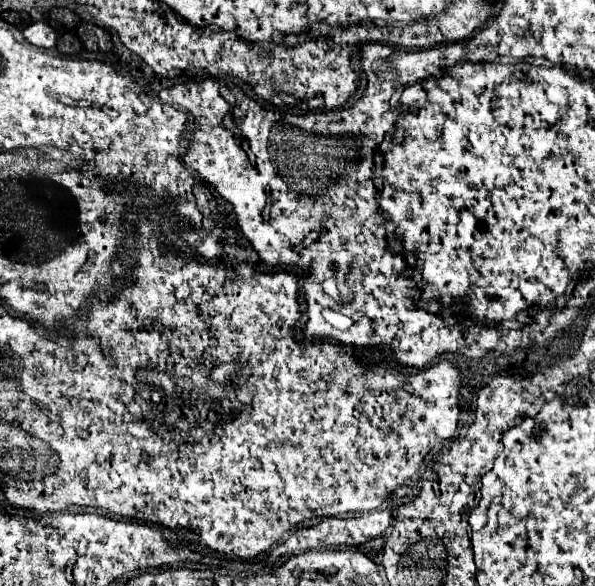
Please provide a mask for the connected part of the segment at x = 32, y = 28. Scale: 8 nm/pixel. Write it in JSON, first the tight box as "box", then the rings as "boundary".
{"box":[24,20,56,50],"boundary":[[[44,20],[30,24],[30,26],[24,30],[24,38],[26,38],[30,44],[34,44],[34,46],[38,46],[38,48],[44,48],[44,50],[54,48],[54,44],[56,44],[56,32]]]}

